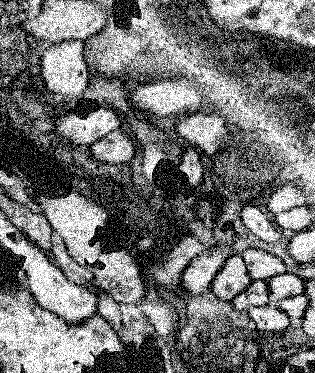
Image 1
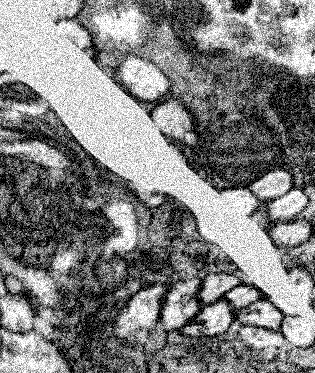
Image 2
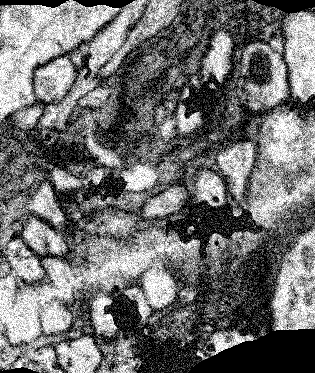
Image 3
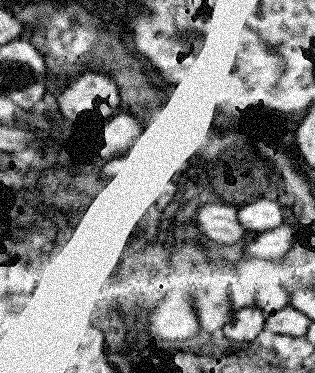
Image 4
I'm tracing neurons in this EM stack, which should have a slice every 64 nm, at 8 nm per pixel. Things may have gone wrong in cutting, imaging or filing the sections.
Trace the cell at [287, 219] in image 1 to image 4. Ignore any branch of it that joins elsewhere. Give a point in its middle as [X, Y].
[273, 244]

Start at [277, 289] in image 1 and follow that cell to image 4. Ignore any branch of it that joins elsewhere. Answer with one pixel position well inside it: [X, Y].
[274, 299]

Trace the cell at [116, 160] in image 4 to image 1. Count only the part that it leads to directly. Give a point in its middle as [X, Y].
[191, 170]

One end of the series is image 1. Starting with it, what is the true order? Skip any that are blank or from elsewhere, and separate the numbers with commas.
1, 3, 2, 4

